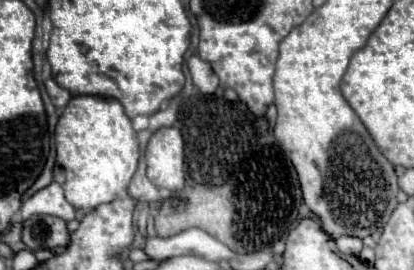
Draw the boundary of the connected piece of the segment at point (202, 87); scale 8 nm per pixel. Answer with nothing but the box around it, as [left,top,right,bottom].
[189,55,219,95]

